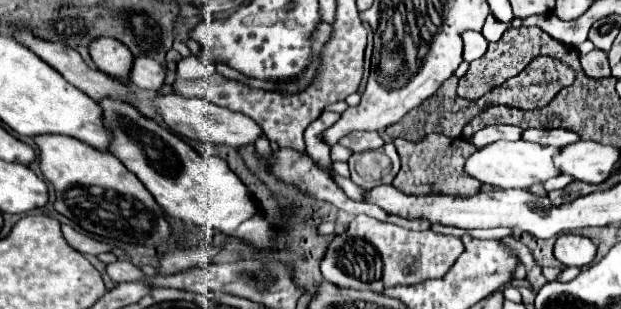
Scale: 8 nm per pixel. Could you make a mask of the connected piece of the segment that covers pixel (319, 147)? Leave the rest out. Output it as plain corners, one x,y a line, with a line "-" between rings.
323,112
307,130
305,130
305,144
307,144
307,152
311,152
311,156
317,158
317,162
323,166
327,166
331,170
331,158
329,158
329,144
325,140
321,140
319,136
333,126
339,120
339,114
335,112

